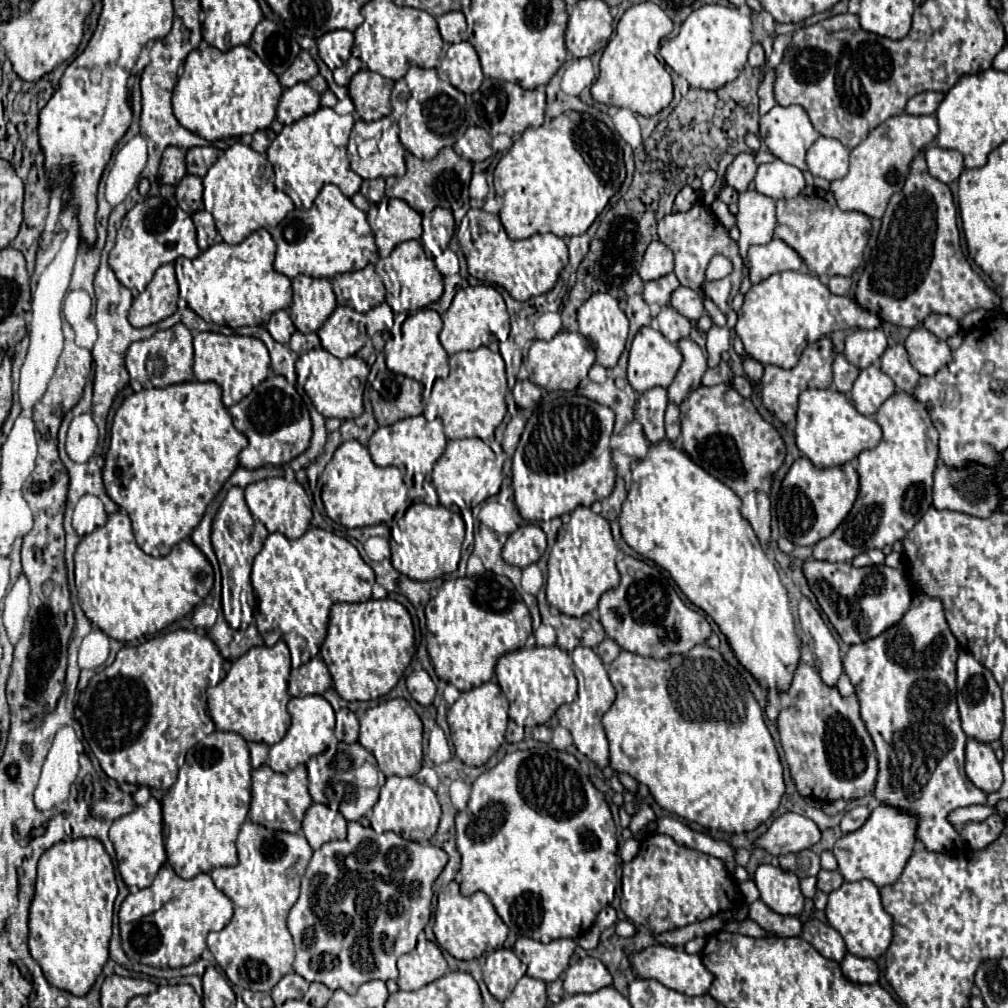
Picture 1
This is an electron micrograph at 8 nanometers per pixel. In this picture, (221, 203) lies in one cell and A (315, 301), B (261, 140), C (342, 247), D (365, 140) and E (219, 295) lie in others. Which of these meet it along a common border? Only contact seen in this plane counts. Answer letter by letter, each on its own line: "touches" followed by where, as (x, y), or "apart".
A: apart
B: touches (255, 150)
C: touches (282, 219)
D: apart
E: touches (245, 238)

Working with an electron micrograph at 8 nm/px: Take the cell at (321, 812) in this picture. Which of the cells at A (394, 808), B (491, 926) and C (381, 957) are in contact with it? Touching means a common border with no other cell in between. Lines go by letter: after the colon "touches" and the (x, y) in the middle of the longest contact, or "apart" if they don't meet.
A: apart
B: apart
C: touches (334, 839)

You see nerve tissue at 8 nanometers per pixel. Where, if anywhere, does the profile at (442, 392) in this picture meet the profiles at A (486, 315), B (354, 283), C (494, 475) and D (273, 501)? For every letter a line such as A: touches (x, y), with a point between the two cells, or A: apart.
A: touches (468, 350)
B: apart
C: touches (466, 437)
D: apart

